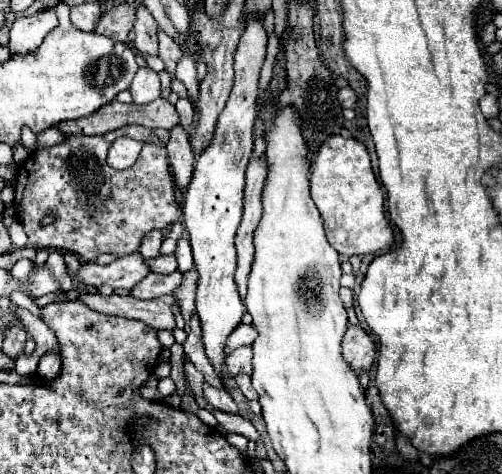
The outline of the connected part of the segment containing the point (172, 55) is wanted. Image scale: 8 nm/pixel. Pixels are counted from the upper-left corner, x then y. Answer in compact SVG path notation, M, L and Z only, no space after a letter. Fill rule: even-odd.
M159 31L159 57L165 63L165 71L171 75L171 79L175 79L175 67L177 67L181 55L183 55L183 51L179 49L179 45L169 35Z

